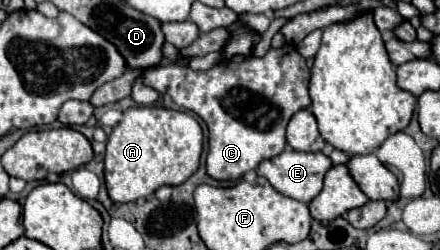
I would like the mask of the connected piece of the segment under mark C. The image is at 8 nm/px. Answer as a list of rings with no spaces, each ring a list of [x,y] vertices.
[[[284,43],[278,49],[270,49],[264,57],[246,57],[246,61],[222,61],[216,67],[208,71],[194,71],[186,65],[168,63],[160,65],[156,69],[150,69],[144,73],[144,83],[154,87],[160,93],[166,93],[178,103],[180,107],[186,107],[188,111],[194,111],[204,119],[208,125],[208,157],[206,157],[206,169],[212,179],[218,181],[236,181],[246,171],[252,171],[260,165],[260,161],[276,157],[286,147],[286,125],[290,117],[302,109],[308,109],[312,99],[308,95],[308,81],[310,81],[310,69],[306,65],[306,59],[298,53],[294,45]]]

